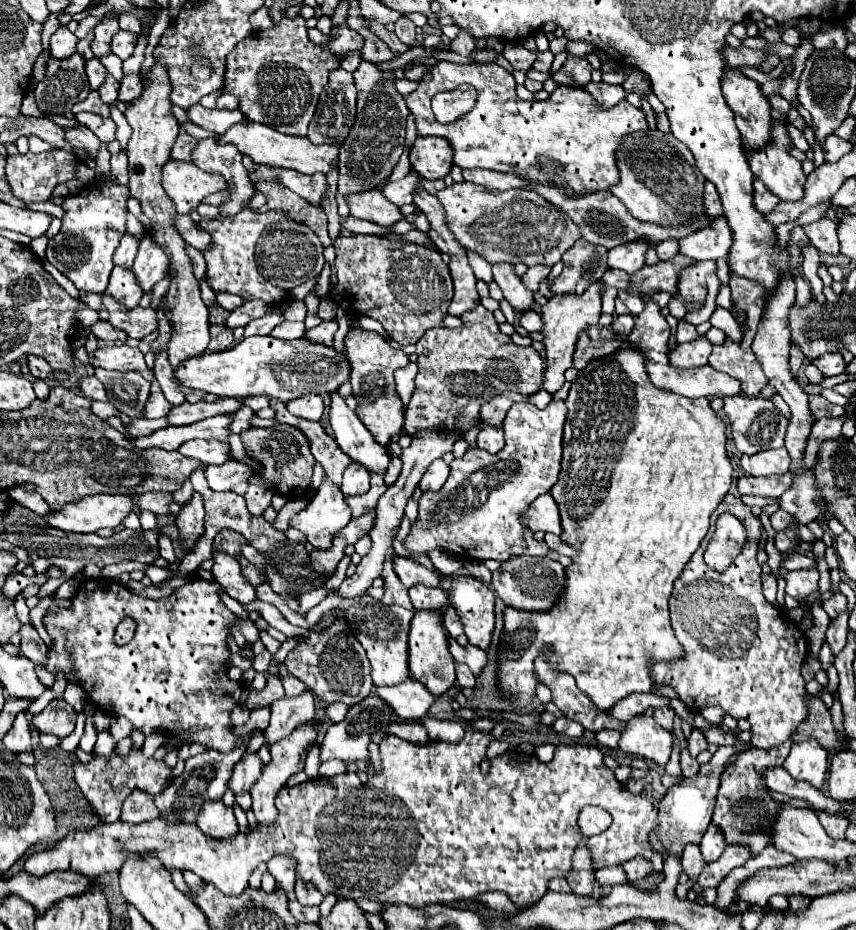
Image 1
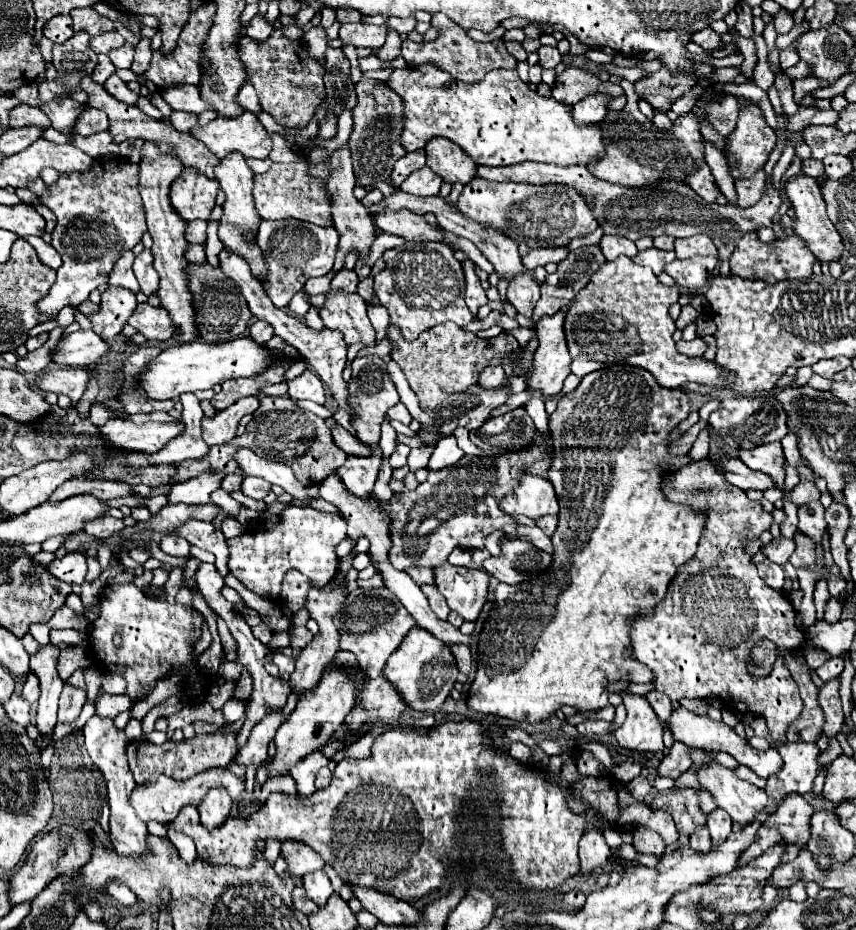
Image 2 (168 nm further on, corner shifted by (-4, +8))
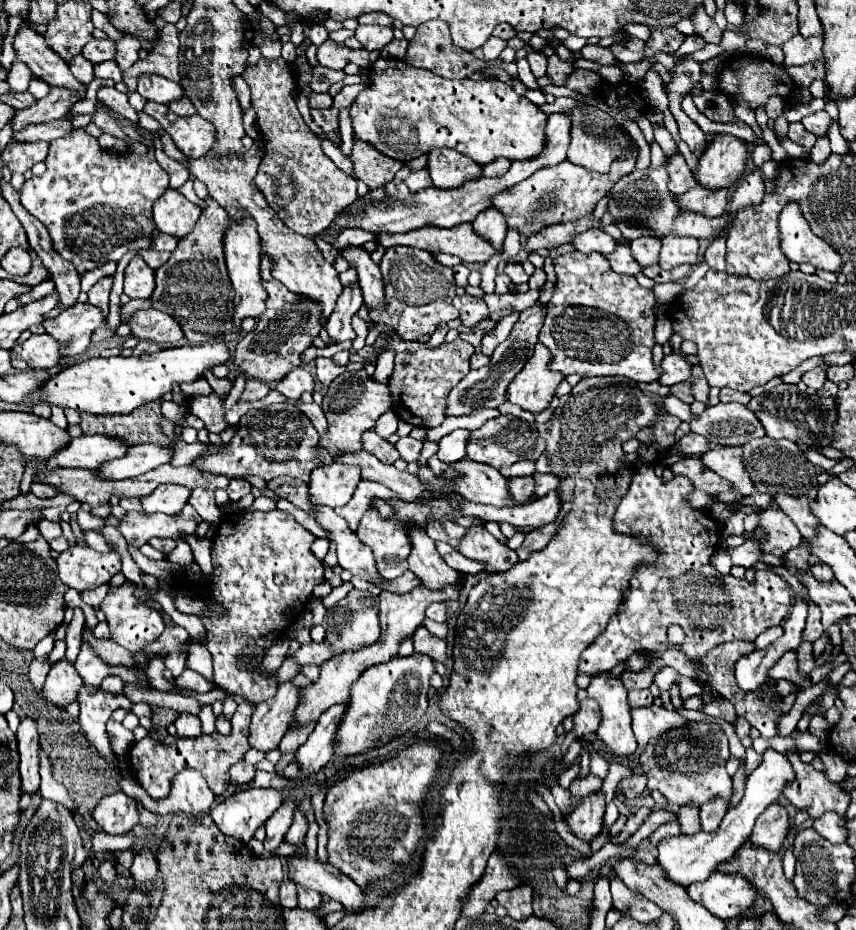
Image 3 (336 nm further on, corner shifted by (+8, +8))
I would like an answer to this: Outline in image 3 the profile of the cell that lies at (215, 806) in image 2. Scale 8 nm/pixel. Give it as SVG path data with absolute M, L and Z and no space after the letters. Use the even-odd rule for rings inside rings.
M182 770L180 774L174 776L174 782L170 782L170 794L162 800L150 798L138 784L132 782L132 778L124 776L122 780L122 790L128 796L138 796L144 804L144 808L152 814L190 814L190 816L200 816L208 814L212 810L212 804L216 800L214 792L208 788L206 780L198 770Z

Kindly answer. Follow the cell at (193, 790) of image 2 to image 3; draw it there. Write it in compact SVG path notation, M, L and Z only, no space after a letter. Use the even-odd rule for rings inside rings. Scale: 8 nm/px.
M124 792L106 796L92 810L92 820L108 834L122 836L128 834L140 820L138 808L130 796Z

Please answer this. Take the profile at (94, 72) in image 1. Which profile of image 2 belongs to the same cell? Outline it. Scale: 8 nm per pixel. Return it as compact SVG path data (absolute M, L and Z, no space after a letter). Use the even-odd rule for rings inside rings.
M98 54L98 64L92 72L92 80L98 84L104 84L114 72L116 72L116 66L110 62L110 58L106 54Z

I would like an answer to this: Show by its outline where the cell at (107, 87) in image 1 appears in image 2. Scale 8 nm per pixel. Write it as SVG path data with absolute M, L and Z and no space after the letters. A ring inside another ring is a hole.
M112 74L108 80L106 80L106 84L104 84L104 88L114 96L114 98L118 98L120 102L124 102L124 104L136 104L136 100L138 100L138 96L126 86L126 82L124 80L120 80L116 74Z

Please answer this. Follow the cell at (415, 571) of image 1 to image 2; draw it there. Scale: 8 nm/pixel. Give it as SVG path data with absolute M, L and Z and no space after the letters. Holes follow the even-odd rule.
M422 568L422 570L406 570L406 572L408 572L408 576L410 576L418 586L422 586L422 584L434 584L434 570Z

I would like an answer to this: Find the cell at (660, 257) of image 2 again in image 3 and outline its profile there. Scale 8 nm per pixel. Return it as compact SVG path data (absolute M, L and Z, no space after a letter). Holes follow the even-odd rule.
M618 244L616 250L606 256L606 260L610 262L610 266L612 266L614 272L632 274L632 276L638 274L638 272L642 272L642 268L638 266L638 262L634 262L634 258L630 254L630 246L626 246L626 244Z

